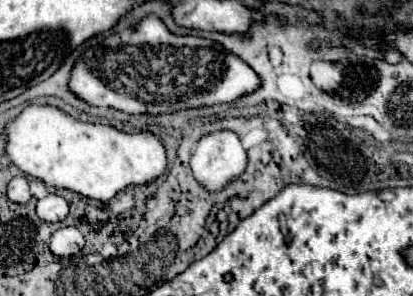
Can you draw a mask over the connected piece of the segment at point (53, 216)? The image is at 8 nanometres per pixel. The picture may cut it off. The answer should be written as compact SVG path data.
M47 194L37 202L37 214L45 222L61 222L67 218L69 206L59 194Z

